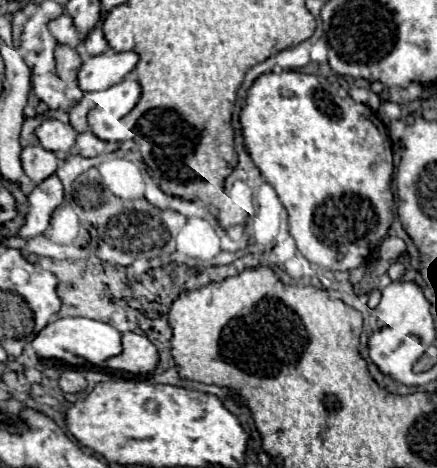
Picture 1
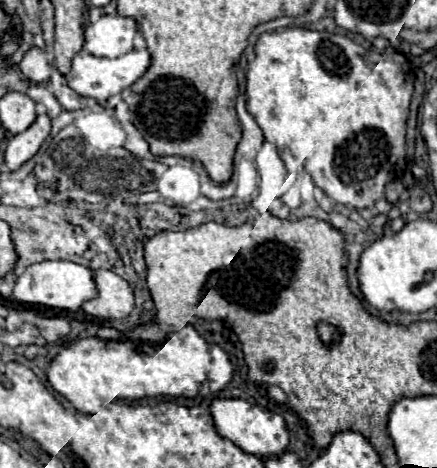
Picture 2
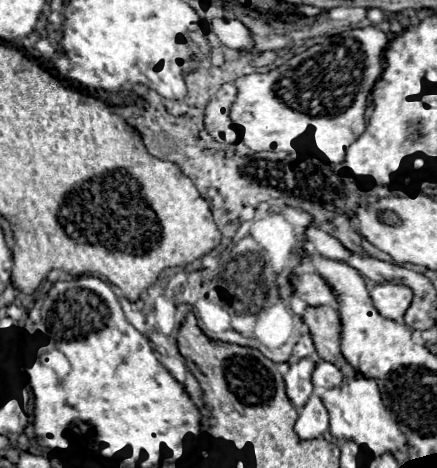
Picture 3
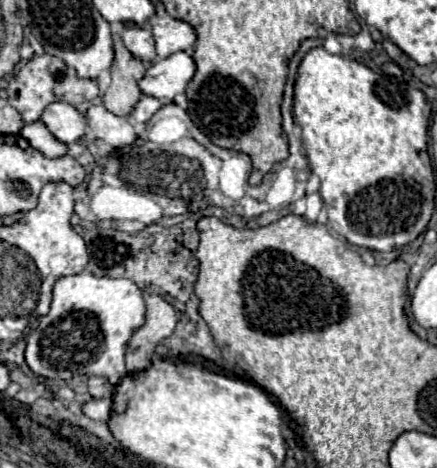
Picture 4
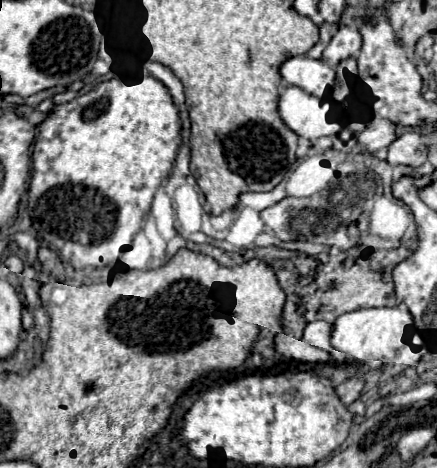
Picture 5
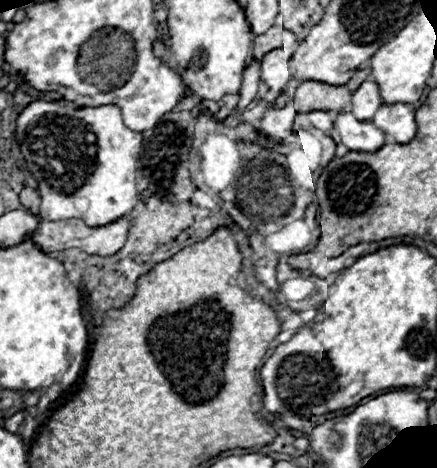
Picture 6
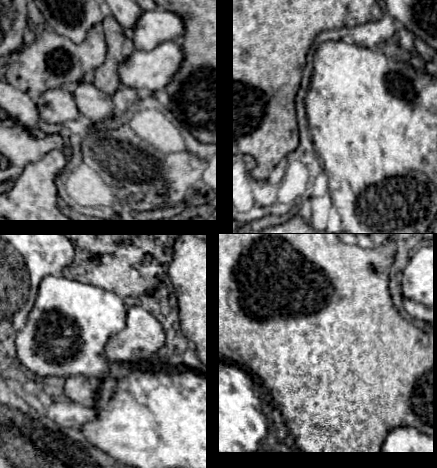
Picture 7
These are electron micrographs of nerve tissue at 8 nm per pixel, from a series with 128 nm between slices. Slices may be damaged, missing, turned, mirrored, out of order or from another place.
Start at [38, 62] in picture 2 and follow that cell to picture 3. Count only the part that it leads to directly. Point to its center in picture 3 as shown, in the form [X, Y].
[311, 287]

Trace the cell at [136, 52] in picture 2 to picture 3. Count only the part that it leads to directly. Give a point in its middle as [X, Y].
[298, 387]

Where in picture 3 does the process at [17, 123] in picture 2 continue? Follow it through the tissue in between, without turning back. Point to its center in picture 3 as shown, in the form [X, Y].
[392, 300]

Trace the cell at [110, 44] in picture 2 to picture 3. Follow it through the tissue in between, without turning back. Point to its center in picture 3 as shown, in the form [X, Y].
[312, 420]

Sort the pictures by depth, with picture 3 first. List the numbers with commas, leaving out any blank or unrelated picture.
3, 6, 4, 7, 5, 1, 2

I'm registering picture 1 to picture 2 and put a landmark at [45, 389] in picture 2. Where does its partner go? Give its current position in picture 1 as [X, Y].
[49, 427]

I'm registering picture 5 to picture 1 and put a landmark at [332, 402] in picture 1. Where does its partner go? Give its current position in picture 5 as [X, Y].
[98, 387]

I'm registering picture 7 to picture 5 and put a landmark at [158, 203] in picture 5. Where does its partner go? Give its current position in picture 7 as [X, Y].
[318, 186]

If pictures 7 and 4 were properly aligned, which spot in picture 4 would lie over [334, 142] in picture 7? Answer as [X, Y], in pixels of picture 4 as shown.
[320, 151]

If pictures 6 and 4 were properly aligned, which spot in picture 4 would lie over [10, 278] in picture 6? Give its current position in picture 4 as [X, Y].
[167, 435]

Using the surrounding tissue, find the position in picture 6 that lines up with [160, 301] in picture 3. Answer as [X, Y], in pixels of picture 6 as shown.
[288, 298]

